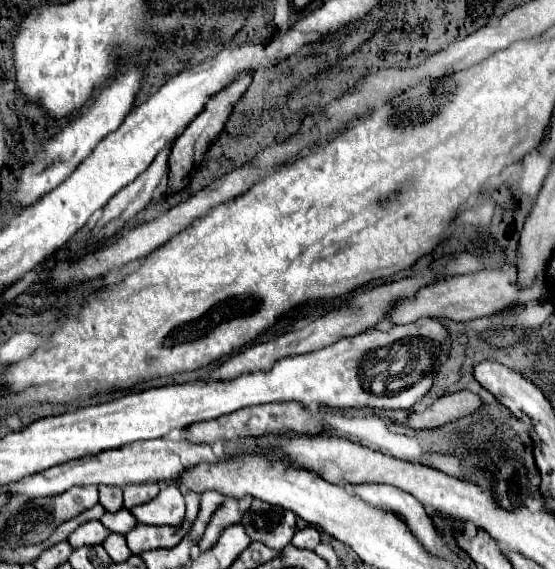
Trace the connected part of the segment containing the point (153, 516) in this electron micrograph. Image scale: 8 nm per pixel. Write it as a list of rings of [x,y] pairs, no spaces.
[[[167,484],[161,488],[155,500],[131,508],[131,514],[141,524],[177,526],[183,522],[183,516],[185,516],[185,500],[175,484]]]

